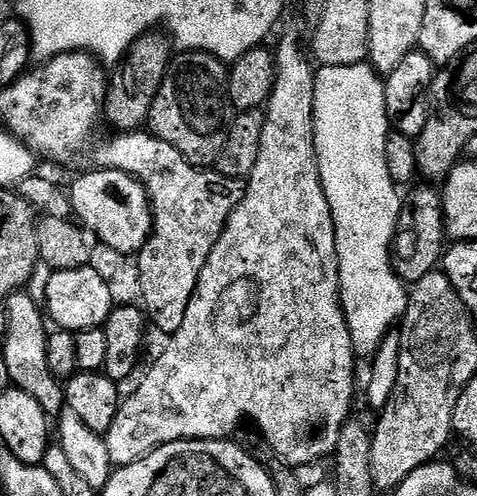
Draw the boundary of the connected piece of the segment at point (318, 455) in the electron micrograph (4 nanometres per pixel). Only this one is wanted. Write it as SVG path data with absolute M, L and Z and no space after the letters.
M284 34L280 38L280 43L274 47L276 78L272 86L272 94L269 96L266 109L264 110L264 127L262 128L262 152L258 152L258 164L254 164L254 172L248 179L244 188L244 195L238 204L238 208L228 218L228 224L225 226L222 236L214 244L214 248L210 252L210 256L206 260L206 268L202 268L202 276L198 276L198 284L194 288L194 296L190 300L190 308L186 308L186 317L182 320L182 328L178 328L176 334L171 335L167 339L168 347L161 352L156 358L156 363L149 368L148 371L143 371L144 379L136 386L136 391L132 395L125 397L118 408L118 416L114 416L114 424L110 424L108 433L104 438L104 443L108 449L108 455L112 461L113 467L119 468L122 466L129 466L134 464L139 458L145 458L152 450L157 450L160 446L165 446L171 442L186 442L189 440L224 440L229 436L237 433L239 424L243 418L252 418L251 425L263 434L264 439L270 443L274 448L274 452L278 452L278 456L289 466L295 468L302 464L310 464L311 462L319 462L327 459L336 449L336 435L339 434L341 426L349 419L352 410L352 358L354 359L354 351L352 348L352 341L348 332L348 325L344 320L344 313L340 308L340 281L338 280L338 272L336 271L336 234L333 232L332 213L330 206L326 204L326 192L320 183L320 173L318 172L318 164L316 163L316 146L312 141L314 140L314 112L316 105L314 104L314 88L316 87L316 75L314 73L314 66L311 61L300 51L300 42L292 34Z

